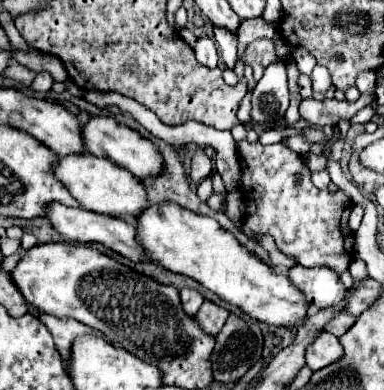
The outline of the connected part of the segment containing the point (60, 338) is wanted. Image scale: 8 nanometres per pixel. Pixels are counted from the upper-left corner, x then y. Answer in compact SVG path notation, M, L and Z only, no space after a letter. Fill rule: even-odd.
M41 314L39 320L41 320L41 322L49 328L49 332L53 334L55 346L57 346L57 350L59 350L59 354L61 354L63 360L69 358L67 352L69 352L71 342L73 342L75 336L79 336L79 334L87 334L87 332L91 332L91 334L99 334L99 332L87 328L85 324L81 324L81 322L73 320L73 318L57 318L57 316L49 316L49 314Z

